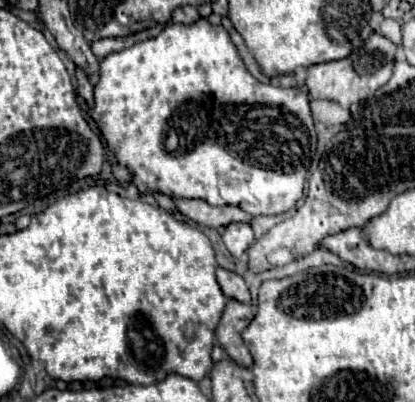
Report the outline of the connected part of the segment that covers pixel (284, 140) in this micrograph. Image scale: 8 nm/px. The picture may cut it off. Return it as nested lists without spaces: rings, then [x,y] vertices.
[[[201,18],[199,22],[195,22],[195,24],[191,24],[191,26],[185,26],[185,24],[169,24],[157,38],[145,40],[145,42],[137,42],[137,44],[125,48],[123,52],[109,54],[109,56],[101,62],[101,80],[99,80],[97,86],[95,86],[95,108],[93,108],[91,116],[93,116],[93,120],[97,122],[101,134],[105,136],[109,148],[115,152],[119,164],[125,164],[125,166],[133,172],[133,184],[139,188],[139,192],[163,192],[163,194],[167,194],[167,196],[171,196],[171,198],[201,198],[201,200],[205,200],[205,202],[211,204],[211,206],[239,206],[239,208],[243,208],[245,212],[249,212],[249,214],[253,214],[253,216],[257,216],[257,214],[269,214],[269,216],[273,216],[273,214],[283,214],[283,212],[295,208],[295,204],[297,204],[297,202],[301,200],[301,196],[303,196],[305,174],[307,174],[309,158],[311,158],[311,152],[313,152],[311,146],[315,146],[315,128],[313,128],[313,118],[311,118],[311,110],[309,110],[309,96],[307,96],[301,88],[281,88],[281,86],[273,86],[273,84],[263,84],[263,82],[259,82],[259,80],[257,80],[255,76],[251,76],[251,72],[245,68],[243,58],[239,56],[237,46],[231,42],[227,30],[225,30],[223,26],[213,26],[213,24],[209,24],[205,18]]]

